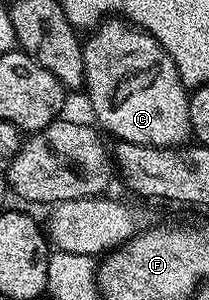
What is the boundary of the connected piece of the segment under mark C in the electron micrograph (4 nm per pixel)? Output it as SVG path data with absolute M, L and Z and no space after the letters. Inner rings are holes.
M107 18L90 29L91 36L82 41L83 83L91 112L96 116L98 127L104 133L112 132L115 140L144 144L154 148L178 148L192 139L189 122L189 89L181 74L169 58L169 54L142 28L122 18Z

